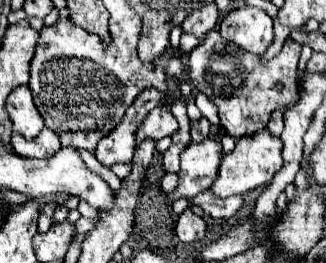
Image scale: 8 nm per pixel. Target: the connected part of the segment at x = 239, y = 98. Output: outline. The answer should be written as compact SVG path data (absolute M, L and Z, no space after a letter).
M215 28L189 54L187 78L199 92L203 92L209 100L215 102L225 132L229 136L239 138L267 128L271 114L277 108L289 106L299 98L297 92L299 54L301 54L301 44L289 38L281 48L281 52L271 60L249 56L241 48L225 44Z

